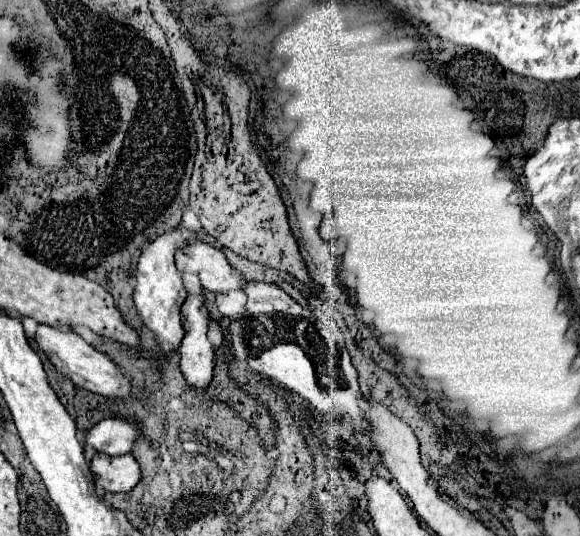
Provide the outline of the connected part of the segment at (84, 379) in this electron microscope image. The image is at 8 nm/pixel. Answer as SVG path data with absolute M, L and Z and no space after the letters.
M39 324L37 332L35 332L35 342L37 346L45 352L45 356L51 360L51 364L67 378L73 380L75 386L85 388L89 392L107 396L107 398L123 398L129 396L129 380L125 380L125 376L121 374L121 370L115 366L115 362L111 362L111 358L99 350L95 350L93 346L89 346L81 336L77 336L71 330L59 330L47 324Z

